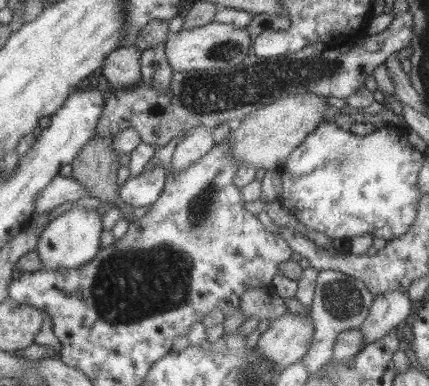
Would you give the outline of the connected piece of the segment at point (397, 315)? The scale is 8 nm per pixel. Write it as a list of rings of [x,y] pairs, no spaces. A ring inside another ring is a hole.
[[[386,291],[373,297],[366,319],[356,328],[362,333],[364,344],[374,342],[399,327],[413,305],[406,292]]]

